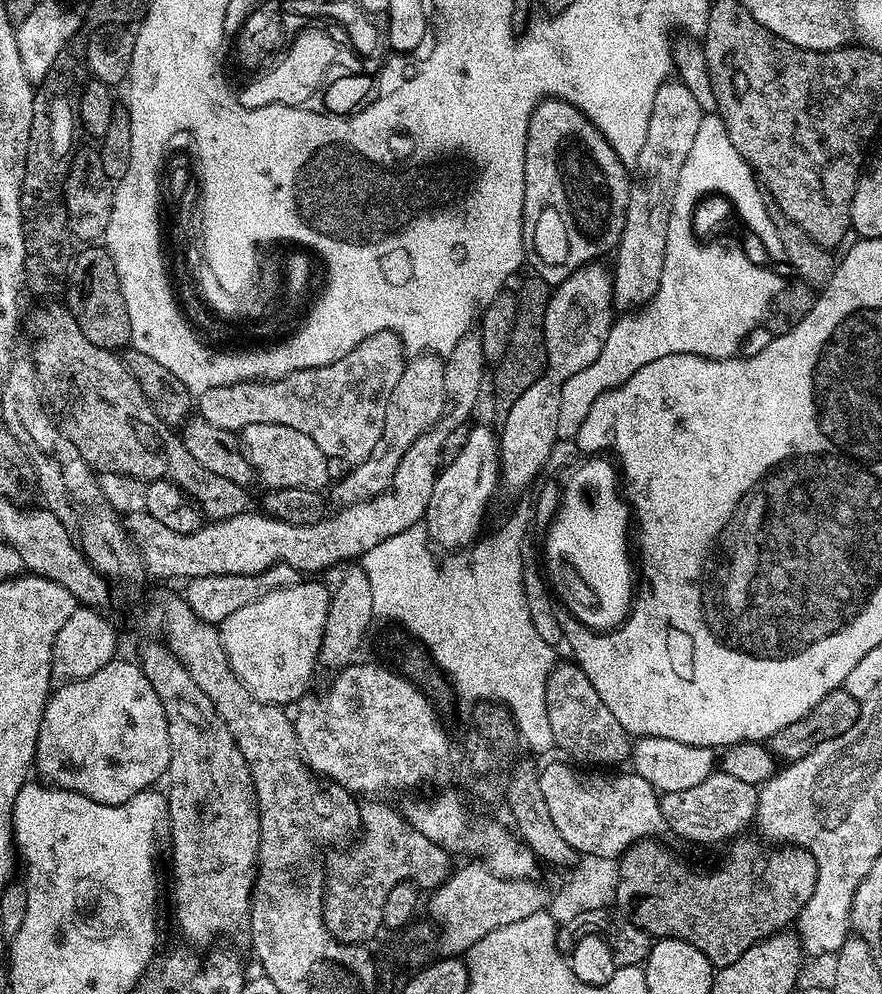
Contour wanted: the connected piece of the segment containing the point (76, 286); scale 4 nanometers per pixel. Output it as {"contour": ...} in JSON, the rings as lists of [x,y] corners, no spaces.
{"contour":[[[88,246],[85,252],[77,251],[72,261],[66,285],[66,307],[74,314],[82,334],[94,342],[94,346],[124,350],[129,347],[130,314],[126,314],[126,298],[118,282],[118,270],[114,258],[110,258],[107,248]]]}

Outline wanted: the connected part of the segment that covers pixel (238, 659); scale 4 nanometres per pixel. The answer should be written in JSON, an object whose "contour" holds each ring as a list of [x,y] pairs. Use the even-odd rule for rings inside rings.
{"contour":[[[291,584],[274,588],[242,610],[234,610],[219,625],[234,674],[263,704],[295,705],[309,691],[312,671],[318,668],[330,592],[320,584]]]}

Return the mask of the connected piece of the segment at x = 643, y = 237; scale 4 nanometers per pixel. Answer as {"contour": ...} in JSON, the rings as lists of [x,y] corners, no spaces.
{"contour":[[[669,78],[662,86],[658,86],[658,94],[654,94],[654,106],[650,106],[650,126],[646,130],[646,142],[642,142],[642,150],[630,172],[624,229],[614,252],[616,268],[614,267],[612,277],[612,302],[617,309],[639,310],[651,302],[660,288],[662,262],[666,258],[667,227],[675,206],[675,187],[678,186],[679,171],[687,160],[687,154],[693,149],[694,138],[699,133],[699,127],[705,117],[702,106],[698,106],[694,94],[686,90],[679,78]]]}

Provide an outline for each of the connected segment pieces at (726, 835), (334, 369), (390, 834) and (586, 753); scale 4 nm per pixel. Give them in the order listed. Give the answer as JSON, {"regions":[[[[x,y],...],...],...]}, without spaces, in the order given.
{"regions":[[[[716,770],[706,778],[706,782],[698,782],[698,786],[690,786],[690,790],[663,793],[660,809],[669,833],[672,831],[674,835],[693,840],[696,844],[723,845],[735,840],[747,829],[744,828],[747,824],[755,821],[757,795],[757,785],[730,778],[730,774]]],[[[392,331],[365,336],[350,354],[330,362],[330,366],[318,366],[310,370],[298,370],[281,380],[243,380],[230,386],[214,386],[198,396],[199,419],[210,422],[210,426],[222,426],[222,430],[243,433],[246,426],[258,422],[274,422],[278,426],[294,426],[306,434],[322,450],[322,454],[333,461],[341,460],[345,466],[360,464],[370,457],[371,451],[381,437],[385,421],[386,402],[393,393],[398,378],[402,378],[406,363],[406,346]]],[[[368,798],[360,804],[360,826],[362,829],[358,836],[360,844],[354,845],[353,848],[348,848],[345,852],[340,852],[337,856],[332,856],[328,860],[328,880],[326,876],[326,891],[324,894],[324,924],[330,931],[332,931],[332,936],[335,937],[336,940],[342,940],[346,944],[364,944],[365,942],[368,942],[368,939],[370,939],[376,931],[381,931],[382,902],[386,902],[386,894],[390,894],[390,890],[394,890],[394,886],[398,886],[402,882],[411,880],[412,883],[421,890],[435,890],[448,879],[454,868],[454,864],[451,864],[451,862],[448,861],[448,859],[450,859],[448,849],[438,846],[434,842],[430,842],[430,838],[426,838],[426,834],[422,834],[410,823],[410,821],[408,821],[407,818],[401,815],[401,813],[399,816],[390,805],[384,803],[388,802],[385,802],[380,798]]],[[[574,662],[557,663],[547,680],[546,710],[554,735],[554,746],[564,750],[571,761],[590,768],[607,768],[631,757],[632,740],[628,732],[602,702],[593,683]]]]}

